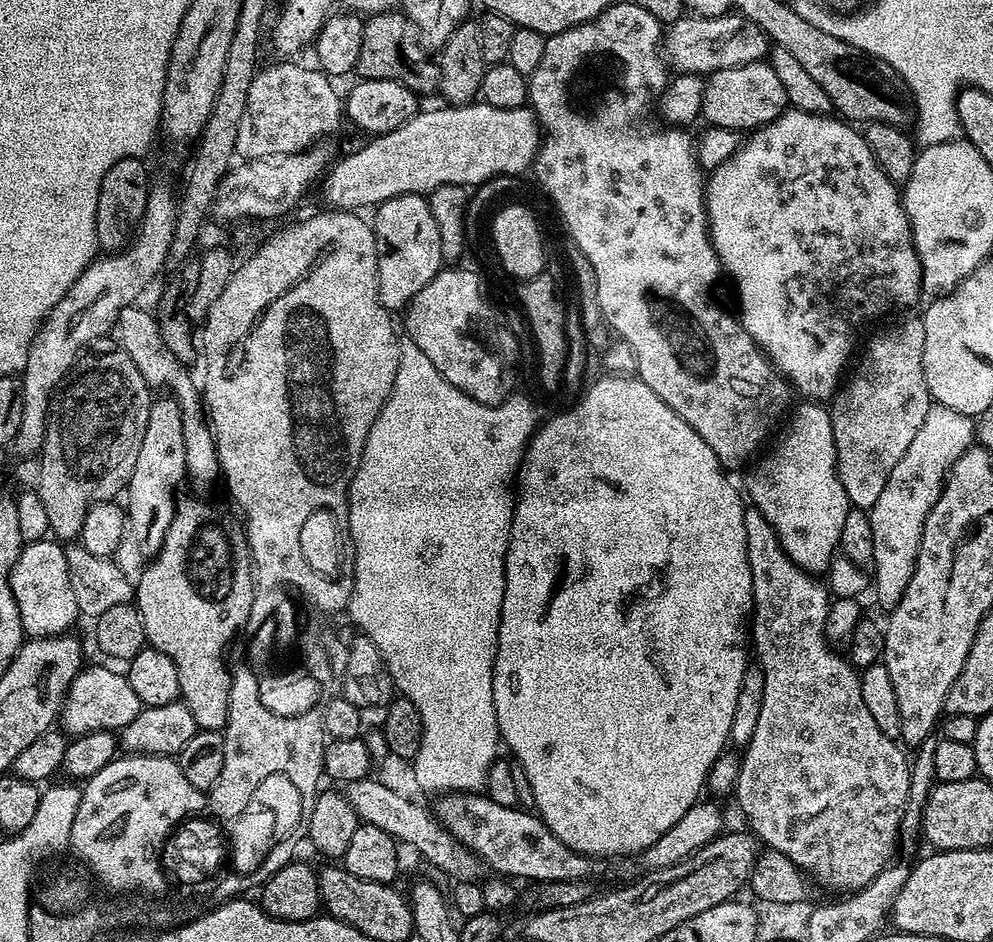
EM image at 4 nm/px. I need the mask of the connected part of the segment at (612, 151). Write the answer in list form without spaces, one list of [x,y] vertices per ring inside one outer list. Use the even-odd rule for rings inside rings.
[[[618,2],[602,14],[598,14],[594,20],[588,20],[570,30],[562,30],[549,36],[546,54],[542,54],[538,70],[534,70],[528,81],[528,104],[536,113],[542,129],[542,143],[539,152],[536,153],[534,173],[536,172],[537,178],[540,179],[541,186],[548,191],[549,198],[556,203],[556,208],[560,211],[569,234],[572,235],[571,243],[578,250],[582,250],[590,266],[594,266],[594,278],[598,282],[598,306],[604,315],[604,323],[619,339],[628,342],[636,351],[635,375],[639,376],[642,382],[646,382],[646,386],[650,386],[650,390],[654,390],[654,394],[658,394],[658,398],[662,398],[662,402],[666,402],[666,406],[670,406],[670,410],[674,410],[674,414],[678,414],[678,418],[682,418],[682,422],[686,422],[686,426],[690,426],[690,430],[694,430],[694,434],[698,434],[698,438],[702,438],[702,442],[710,446],[710,450],[714,450],[721,468],[743,469],[761,451],[760,443],[771,434],[772,427],[783,418],[784,411],[786,416],[793,403],[794,389],[789,384],[787,376],[772,365],[772,361],[767,359],[759,346],[752,341],[750,334],[746,334],[739,319],[733,313],[731,316],[712,297],[712,287],[715,286],[716,279],[722,276],[722,269],[712,245],[712,237],[708,234],[708,209],[704,206],[706,176],[700,161],[696,158],[693,137],[691,140],[684,133],[687,131],[680,126],[669,127],[670,130],[667,132],[664,128],[647,128],[644,124],[636,124],[639,120],[647,118],[648,111],[651,108],[653,111],[654,101],[668,87],[670,83],[668,72],[670,73],[669,65],[662,55],[661,22],[658,18],[654,18],[654,14],[642,10],[642,6],[634,2],[628,4]]]

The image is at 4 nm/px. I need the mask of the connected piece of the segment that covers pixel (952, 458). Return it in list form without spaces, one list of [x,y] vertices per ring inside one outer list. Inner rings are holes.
[[[933,403],[926,414],[926,422],[922,422],[918,434],[914,434],[914,442],[910,442],[906,454],[902,454],[898,466],[890,470],[890,478],[886,478],[886,486],[878,502],[874,502],[868,512],[873,531],[871,563],[876,566],[876,600],[884,610],[895,608],[906,594],[906,586],[914,574],[926,518],[934,502],[938,502],[948,471],[955,466],[958,458],[962,458],[965,450],[973,447],[977,432],[973,417]]]

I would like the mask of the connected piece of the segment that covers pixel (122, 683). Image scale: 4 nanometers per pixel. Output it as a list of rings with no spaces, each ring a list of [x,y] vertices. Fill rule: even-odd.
[[[84,666],[68,687],[68,692],[64,696],[64,707],[60,709],[58,720],[61,725],[64,723],[63,731],[72,738],[98,730],[116,732],[125,728],[130,722],[134,722],[134,718],[138,718],[141,707],[138,694],[134,694],[123,671],[115,672],[112,668]]]

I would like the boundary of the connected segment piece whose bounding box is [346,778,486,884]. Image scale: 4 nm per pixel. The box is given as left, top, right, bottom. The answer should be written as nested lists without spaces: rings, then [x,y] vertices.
[[[372,779],[355,780],[346,785],[350,806],[354,806],[363,823],[378,826],[378,830],[386,830],[386,834],[390,834],[401,845],[409,844],[414,851],[421,852],[438,871],[445,872],[452,882],[474,884],[485,879],[486,865],[480,856],[471,852],[462,842],[458,842],[454,834],[446,831],[429,809],[427,812],[418,801],[403,796],[398,789]]]

